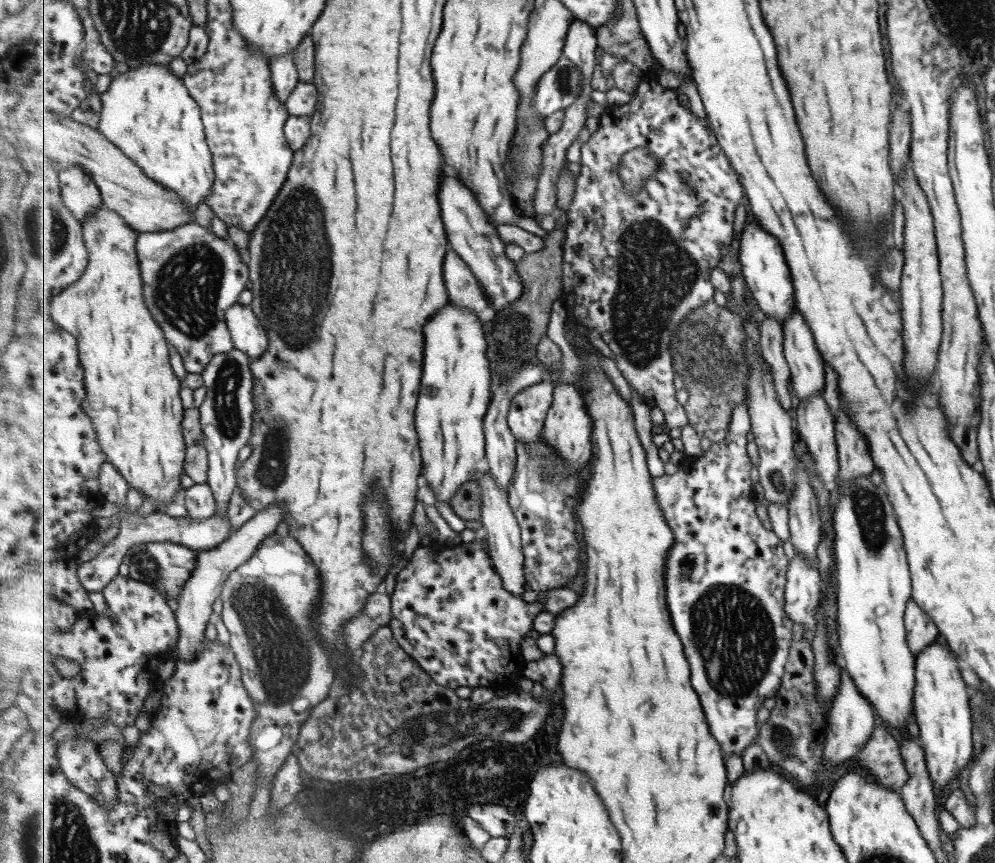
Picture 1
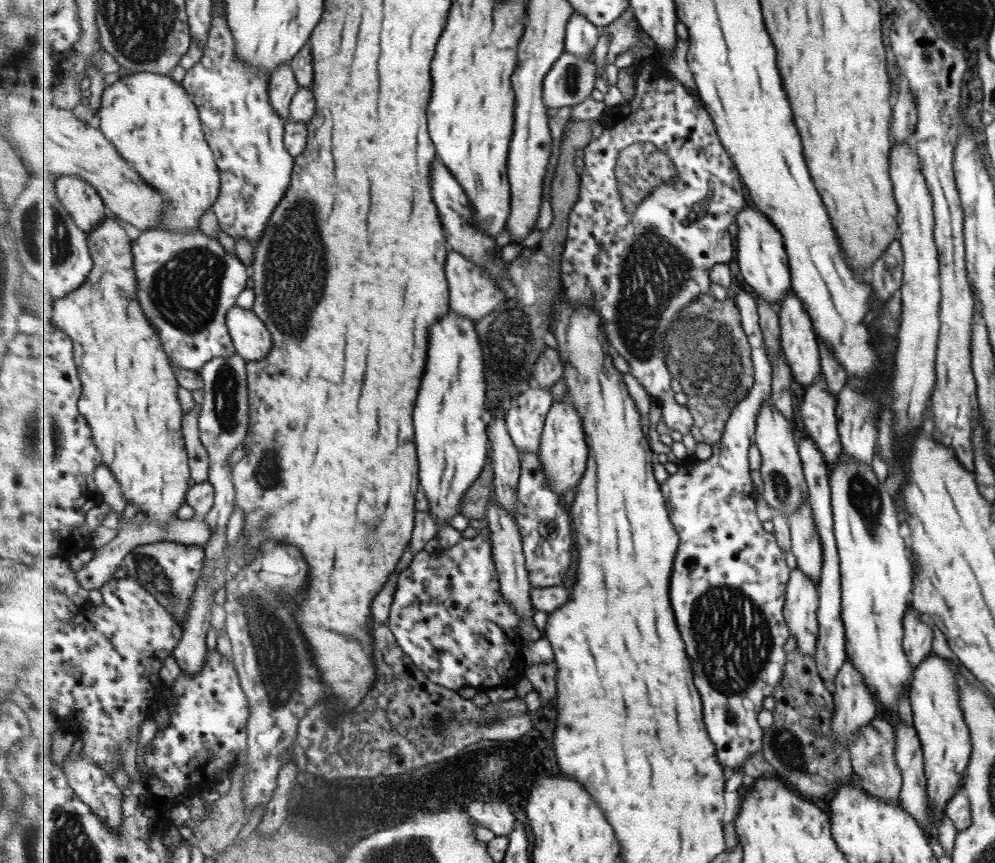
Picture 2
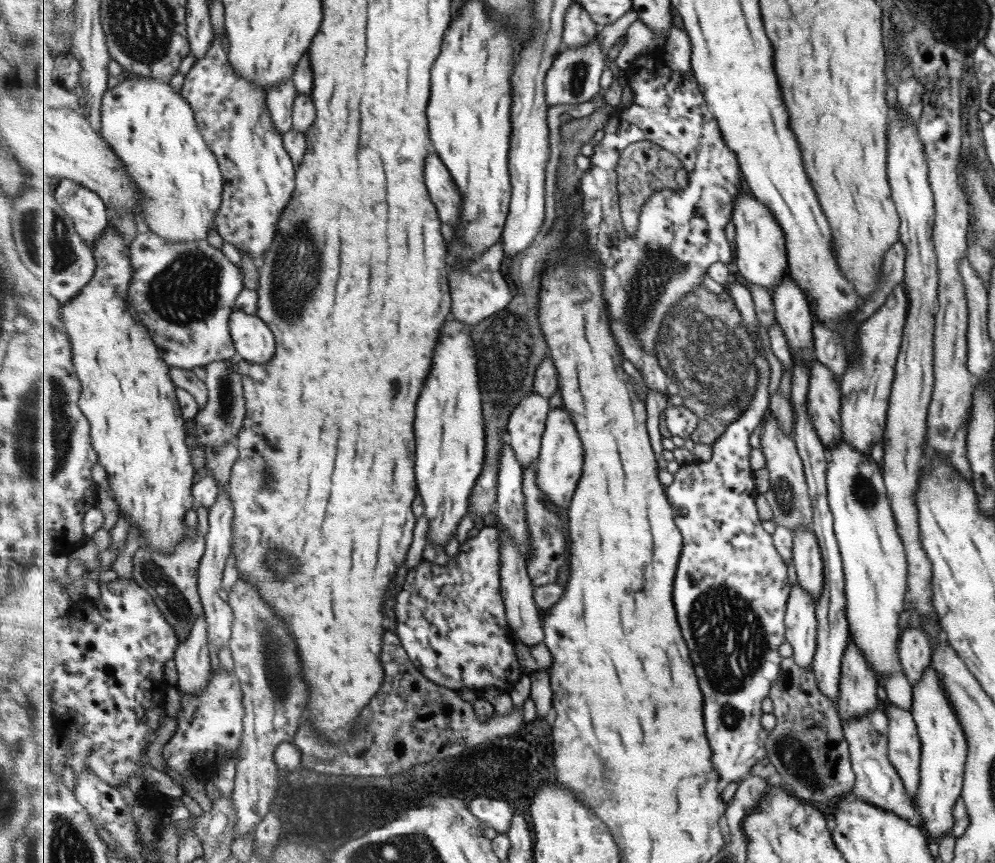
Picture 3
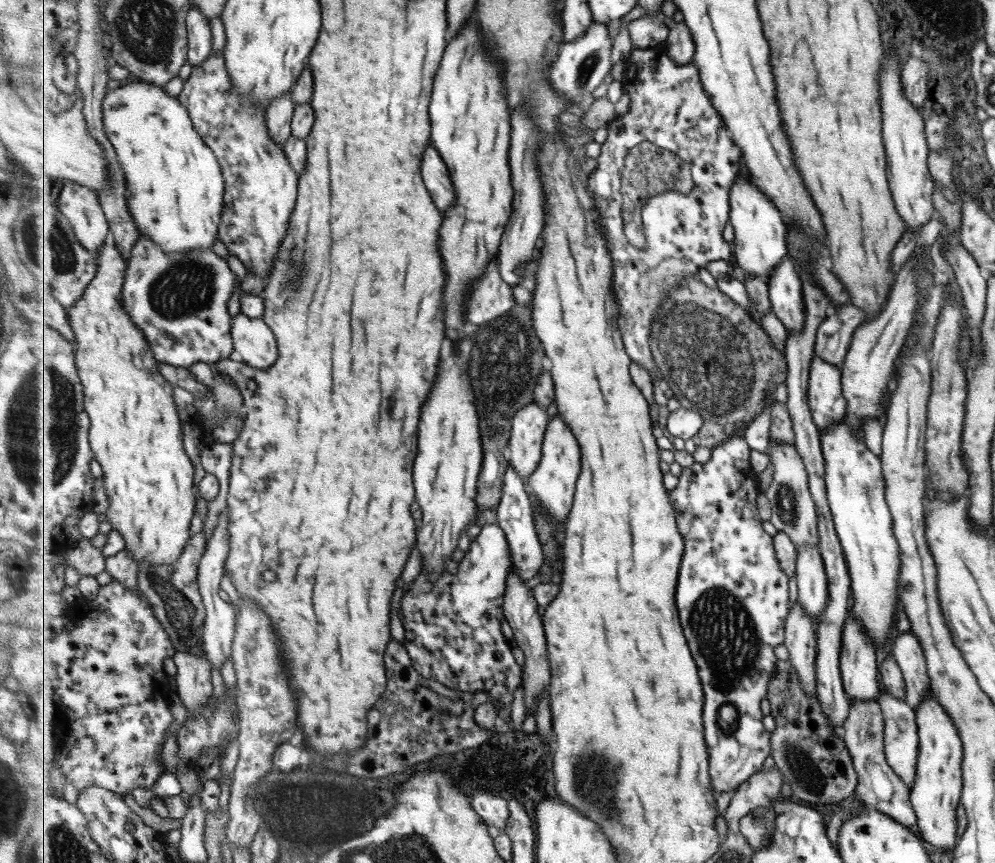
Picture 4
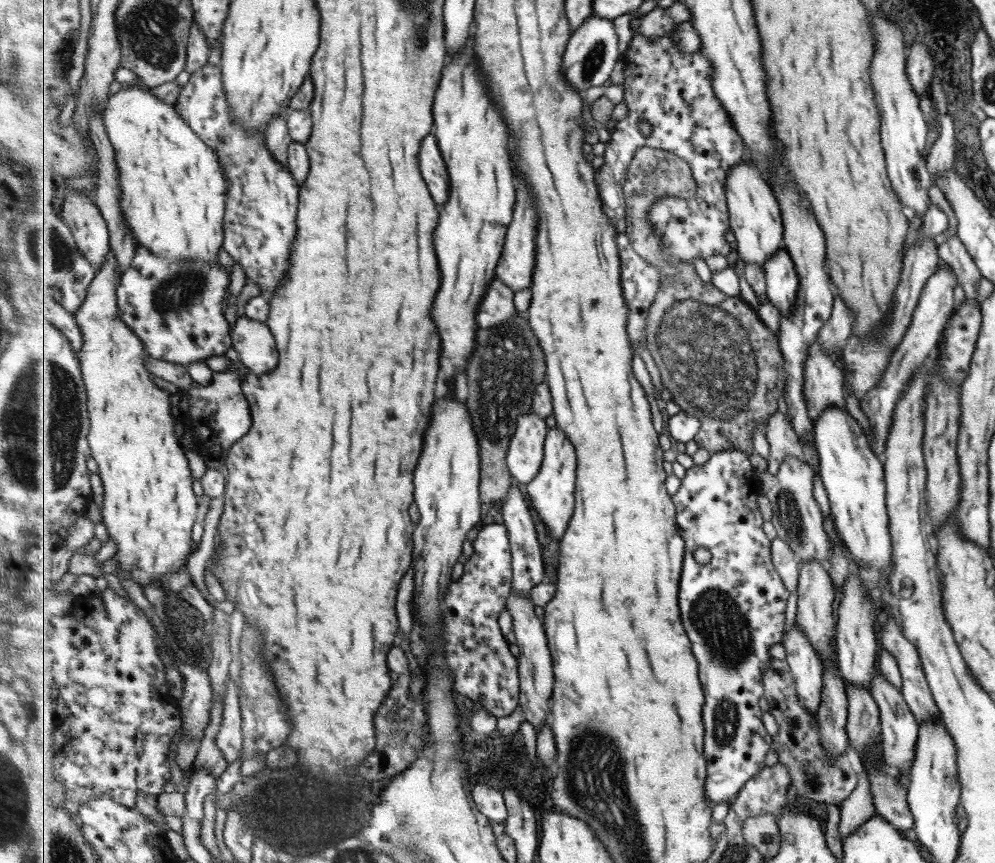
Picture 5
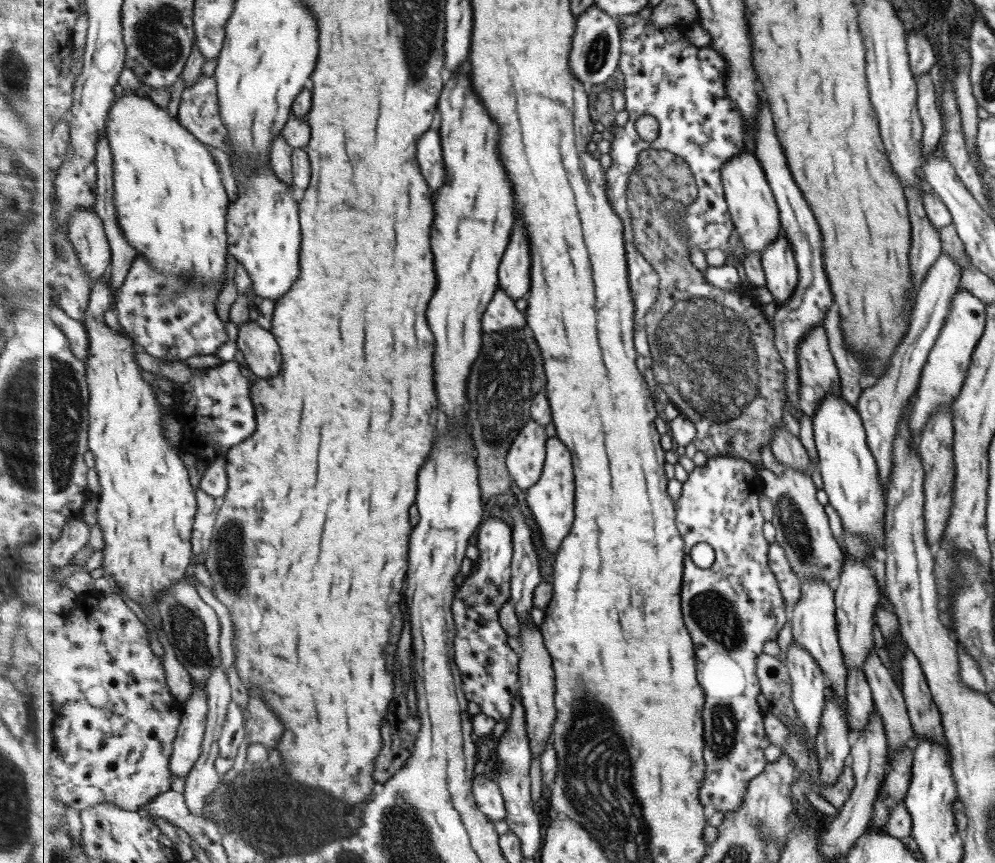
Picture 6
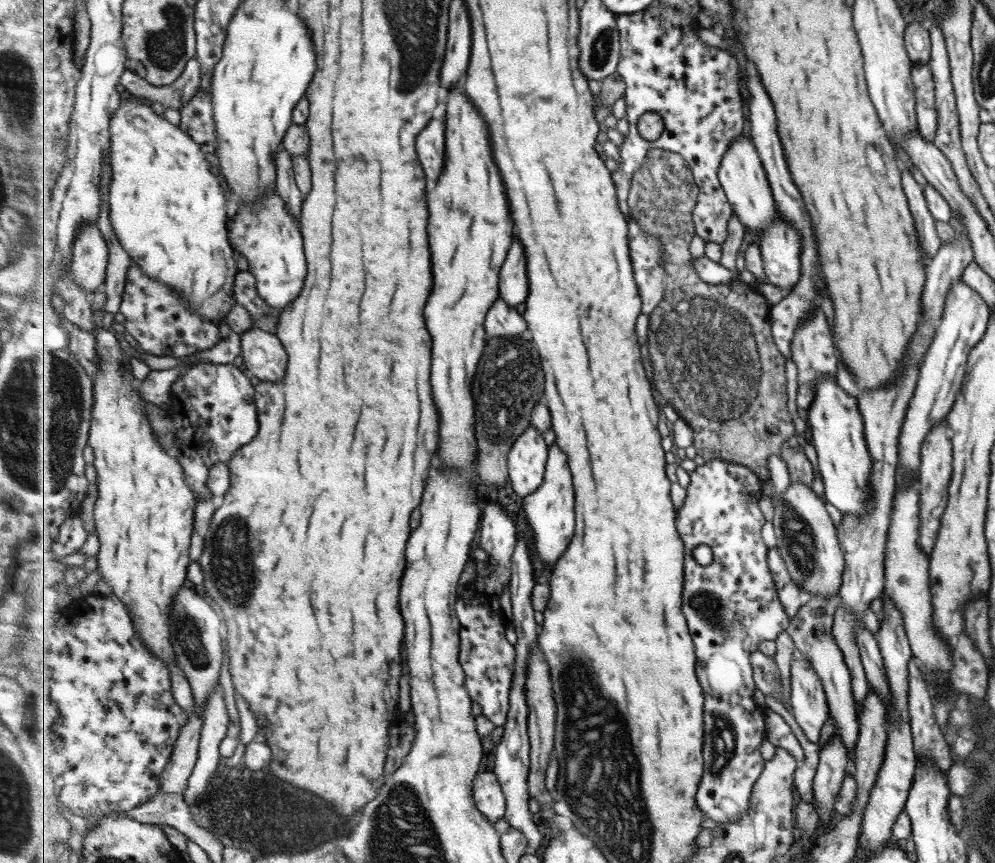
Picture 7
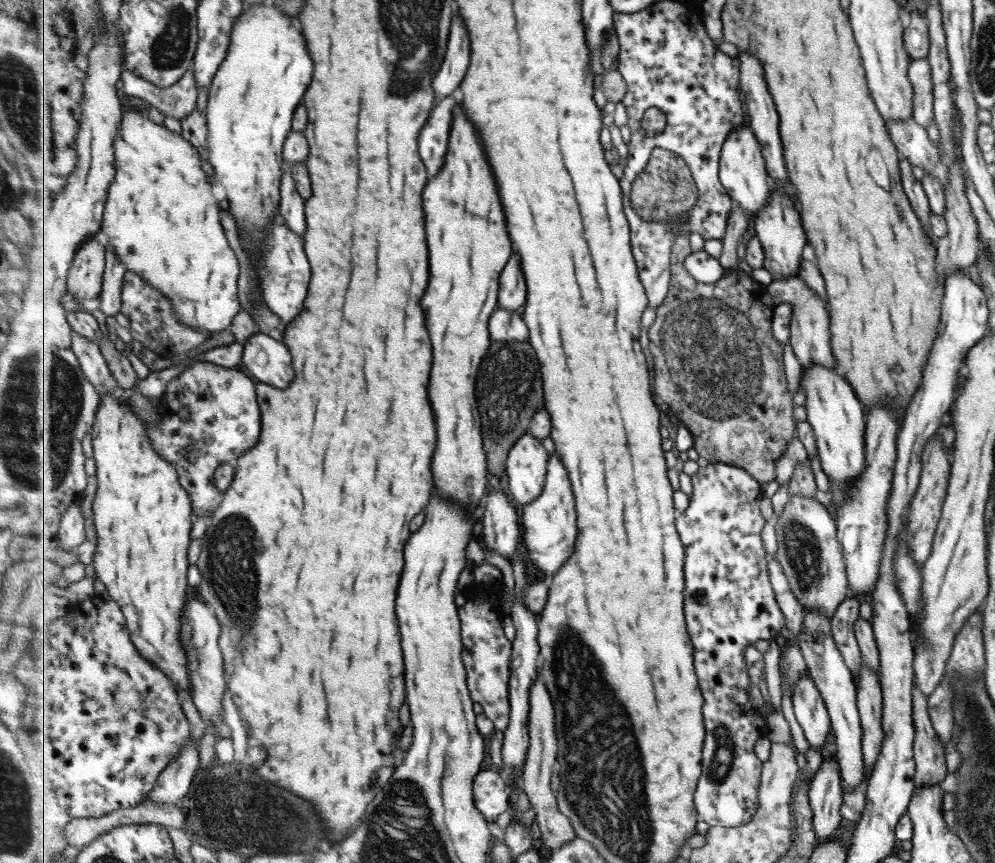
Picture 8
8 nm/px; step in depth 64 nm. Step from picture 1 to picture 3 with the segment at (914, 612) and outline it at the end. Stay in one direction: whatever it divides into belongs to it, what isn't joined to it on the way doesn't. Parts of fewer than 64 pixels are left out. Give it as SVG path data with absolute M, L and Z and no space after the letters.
M903 627L896 644L896 653L902 674L910 685L914 684L929 665L930 648L927 635L920 627Z

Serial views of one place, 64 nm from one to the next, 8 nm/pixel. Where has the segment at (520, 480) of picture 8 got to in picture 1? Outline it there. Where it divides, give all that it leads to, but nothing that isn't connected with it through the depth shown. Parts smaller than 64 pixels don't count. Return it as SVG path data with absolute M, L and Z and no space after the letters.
M543 381L515 395L510 406L508 422L516 440L521 442L540 440L554 403L555 387L553 381Z

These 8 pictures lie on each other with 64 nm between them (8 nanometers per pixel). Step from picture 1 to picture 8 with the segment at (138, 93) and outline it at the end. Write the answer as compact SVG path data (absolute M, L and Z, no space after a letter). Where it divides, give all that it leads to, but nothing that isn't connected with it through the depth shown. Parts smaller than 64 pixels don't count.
M130 108L123 115L122 125L119 134L116 138L116 165L117 174L116 179L112 182L112 187L108 192L108 203L104 212L104 219L102 220L102 231L108 238L105 242L106 248L118 252L123 264L126 264L127 270L136 272L143 280L147 280L149 284L155 286L155 289L161 290L169 301L173 302L173 309L177 310L177 317L185 322L189 327L195 327L199 331L205 331L209 335L219 334L219 332L227 331L233 325L233 320L236 319L237 314L242 312L241 302L239 302L239 260L235 250L229 246L229 240L225 236L225 228L221 224L221 207L220 202L213 196L215 186L211 186L207 174L203 171L203 164L201 164L201 156L195 149L195 145L183 136L182 133L173 133L163 123L158 124L149 119L147 110Z

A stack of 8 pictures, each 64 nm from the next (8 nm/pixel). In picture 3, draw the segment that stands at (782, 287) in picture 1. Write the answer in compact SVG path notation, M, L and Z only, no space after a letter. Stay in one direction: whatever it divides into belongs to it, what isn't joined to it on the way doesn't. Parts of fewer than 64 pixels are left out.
M740 192L739 199L736 200L735 214L732 216L731 226L734 226L736 234L734 243L736 244L736 264L740 274L749 283L761 285L767 288L771 294L781 288L784 276L789 271L788 245L786 244L786 234L780 221L769 205L761 202L753 192Z

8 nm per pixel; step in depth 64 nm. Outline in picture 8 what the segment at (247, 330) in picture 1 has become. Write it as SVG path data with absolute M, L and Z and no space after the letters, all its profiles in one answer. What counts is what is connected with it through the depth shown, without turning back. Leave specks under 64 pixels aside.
M259 332L249 337L244 347L244 366L260 383L289 388L297 376L293 370L293 356L289 349L287 344Z

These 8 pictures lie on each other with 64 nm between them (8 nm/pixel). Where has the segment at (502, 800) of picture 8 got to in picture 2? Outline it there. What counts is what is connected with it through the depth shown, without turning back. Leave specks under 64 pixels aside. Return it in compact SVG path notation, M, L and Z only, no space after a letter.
M472 802L467 812L497 837L512 835L516 828L515 813L504 803Z

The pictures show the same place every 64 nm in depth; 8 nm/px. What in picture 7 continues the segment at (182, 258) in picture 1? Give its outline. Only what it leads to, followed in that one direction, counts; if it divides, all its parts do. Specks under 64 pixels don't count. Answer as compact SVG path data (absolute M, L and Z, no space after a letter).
M140 264L129 269L120 312L126 319L126 334L154 356L183 359L221 344L217 323L191 309L189 301L177 289L171 289L171 286L160 280L153 280Z

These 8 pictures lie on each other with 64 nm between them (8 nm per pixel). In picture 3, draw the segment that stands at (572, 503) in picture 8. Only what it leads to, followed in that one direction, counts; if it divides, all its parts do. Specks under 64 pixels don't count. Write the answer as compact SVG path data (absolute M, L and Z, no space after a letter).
M563 406L553 409L548 416L540 459L537 462L537 477L539 477L537 481L548 496L548 500L551 500L563 514L566 514L572 505L577 485L584 474L585 453L584 441L581 440L580 430L573 421L572 413Z

